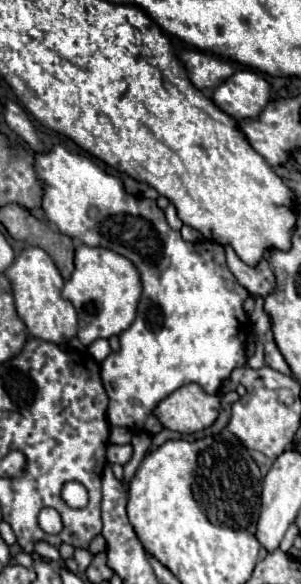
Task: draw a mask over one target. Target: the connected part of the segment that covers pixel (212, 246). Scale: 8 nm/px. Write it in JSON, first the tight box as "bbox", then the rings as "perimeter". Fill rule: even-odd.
{"bbox":[35,144,249,434],"perimeter":[[[57,144],[47,150],[47,154],[35,154],[35,172],[43,182],[41,208],[59,232],[77,238],[87,246],[105,246],[107,250],[125,256],[133,262],[141,276],[143,294],[137,306],[137,318],[119,336],[121,350],[109,354],[101,362],[101,378],[109,392],[109,424],[157,434],[163,428],[153,416],[153,408],[159,400],[191,382],[199,384],[207,394],[217,394],[223,380],[227,380],[235,368],[247,364],[245,330],[249,330],[249,318],[243,310],[243,302],[249,298],[249,292],[227,268],[225,250],[221,244],[213,240],[185,242],[181,232],[165,224],[165,218],[161,218],[161,208],[155,200],[127,194],[125,214],[125,188],[121,178],[107,174],[91,158],[77,152],[67,152]]]}

